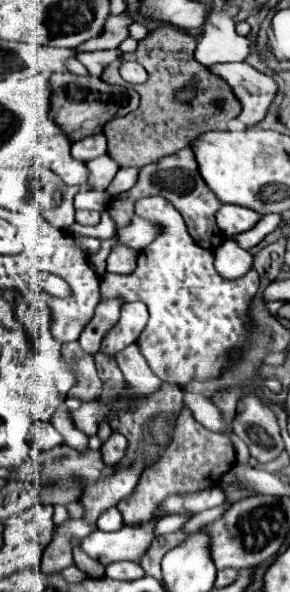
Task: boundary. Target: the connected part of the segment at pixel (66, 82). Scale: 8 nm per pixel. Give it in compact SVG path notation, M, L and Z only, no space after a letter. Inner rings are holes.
M55 73L51 77L51 117L67 133L71 141L79 141L91 131L101 131L107 121L119 115L127 115L139 107L135 89L107 85L99 77L79 77L73 73Z

